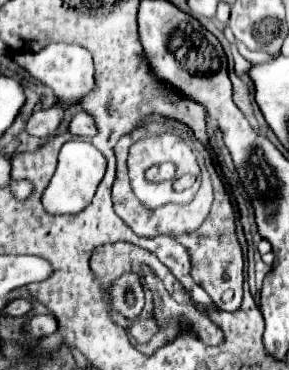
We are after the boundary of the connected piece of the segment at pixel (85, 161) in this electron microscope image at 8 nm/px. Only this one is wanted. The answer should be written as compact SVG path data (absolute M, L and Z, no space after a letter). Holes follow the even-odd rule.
M83 140L67 142L61 148L57 172L41 196L43 208L49 214L77 214L77 212L81 212L94 197L99 182L105 174L105 166L107 166L105 156L93 144L83 142ZM79 170L82 173L79 173ZM51 186L53 186L53 190L51 190Z

